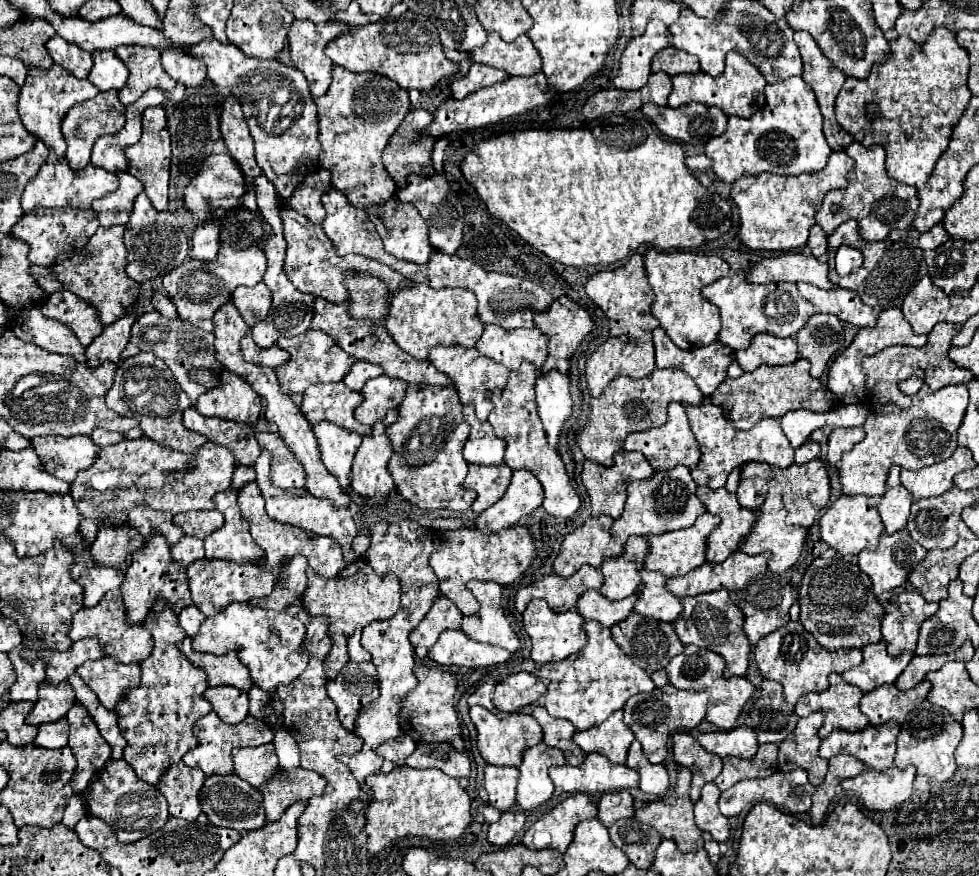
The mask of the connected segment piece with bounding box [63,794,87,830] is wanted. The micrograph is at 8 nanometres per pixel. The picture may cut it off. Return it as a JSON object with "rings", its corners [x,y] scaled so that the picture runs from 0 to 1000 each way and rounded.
{"rings":[[[77,906],[77,911],[75,911],[75,913],[70,913],[70,920],[68,920],[66,932],[64,932],[64,941],[66,941],[68,945],[77,947],[79,938],[81,938],[81,936],[83,936],[87,929],[89,929],[89,925],[87,925],[85,916],[83,916],[83,913],[79,911],[79,906]]]}

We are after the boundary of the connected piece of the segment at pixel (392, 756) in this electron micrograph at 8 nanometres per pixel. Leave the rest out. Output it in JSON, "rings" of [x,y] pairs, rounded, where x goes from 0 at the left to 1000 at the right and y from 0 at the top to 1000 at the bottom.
{"rings":[[[410,838],[410,842],[403,842],[403,845],[395,845],[383,854],[383,858],[389,865],[403,870],[406,874],[412,874],[416,863],[422,861],[422,856],[424,856],[424,847],[422,842],[416,842],[416,838]]]}

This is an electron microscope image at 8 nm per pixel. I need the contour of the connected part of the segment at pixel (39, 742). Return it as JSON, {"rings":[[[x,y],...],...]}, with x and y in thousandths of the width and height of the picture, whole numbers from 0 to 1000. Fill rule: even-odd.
{"rings":[[[60,822],[60,824],[50,824],[50,826],[42,826],[40,829],[40,838],[36,842],[36,852],[44,852],[44,854],[62,854],[68,849],[68,824]]]}

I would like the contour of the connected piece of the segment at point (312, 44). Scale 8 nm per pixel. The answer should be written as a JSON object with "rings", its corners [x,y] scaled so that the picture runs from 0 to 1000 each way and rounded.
{"rings":[[[301,23],[295,32],[295,50],[297,50],[297,66],[301,71],[301,78],[307,80],[312,84],[312,89],[316,91],[316,100],[320,110],[328,110],[332,107],[332,103],[338,96],[338,80],[340,80],[340,71],[332,64],[332,53],[346,43],[348,39],[354,39],[354,27],[346,25],[346,23],[336,23],[330,27],[322,27],[318,23]]]}

